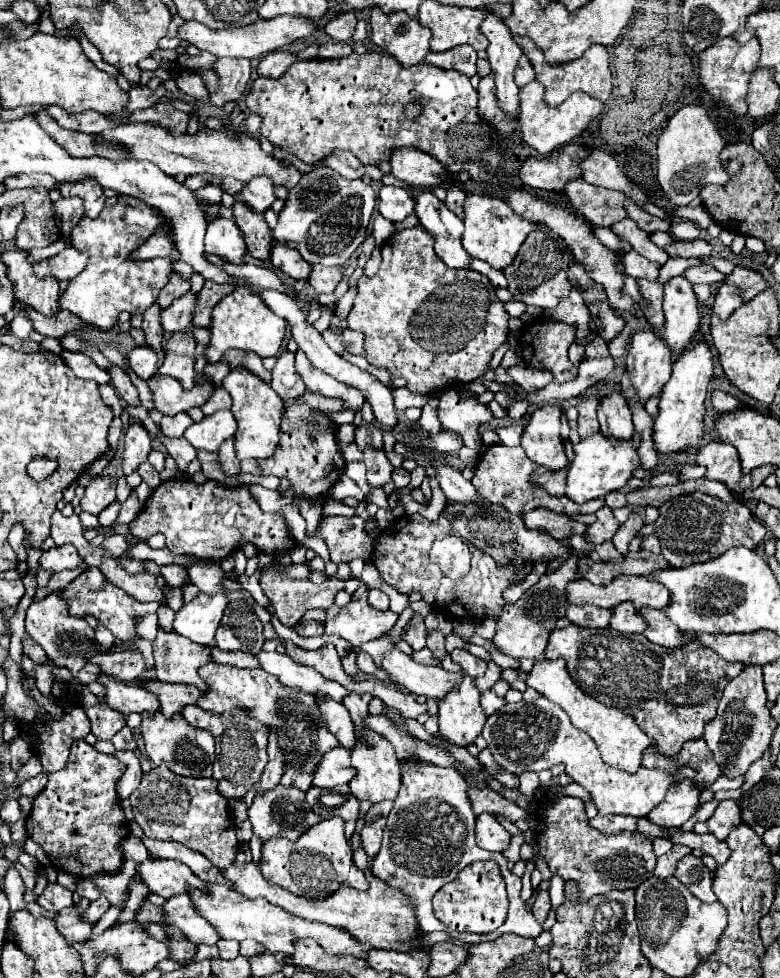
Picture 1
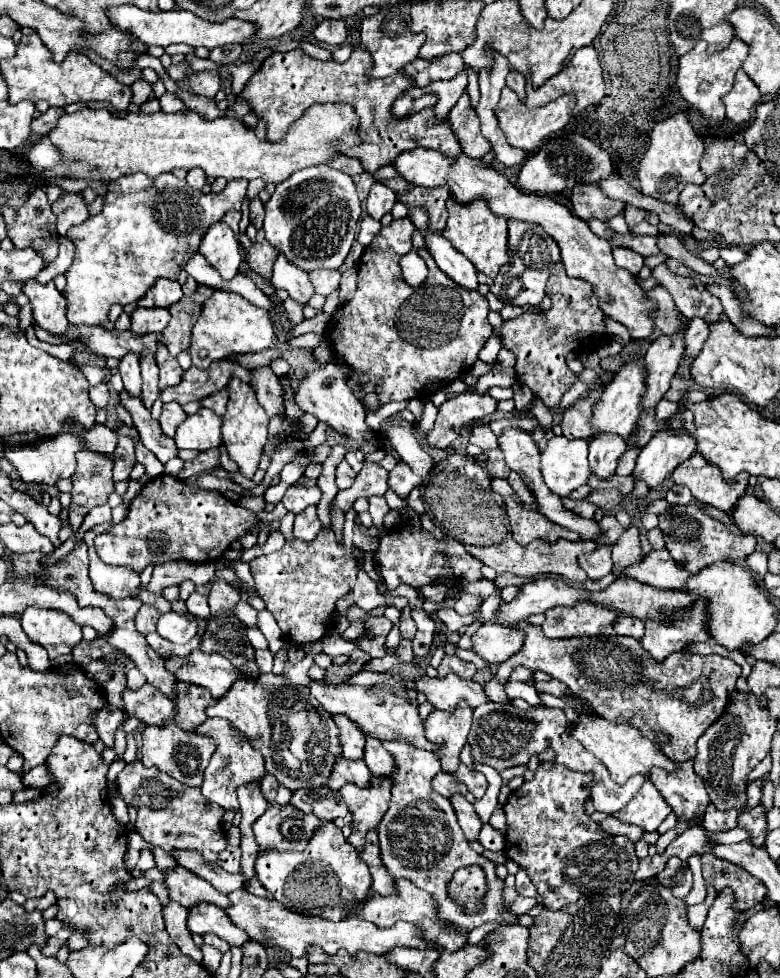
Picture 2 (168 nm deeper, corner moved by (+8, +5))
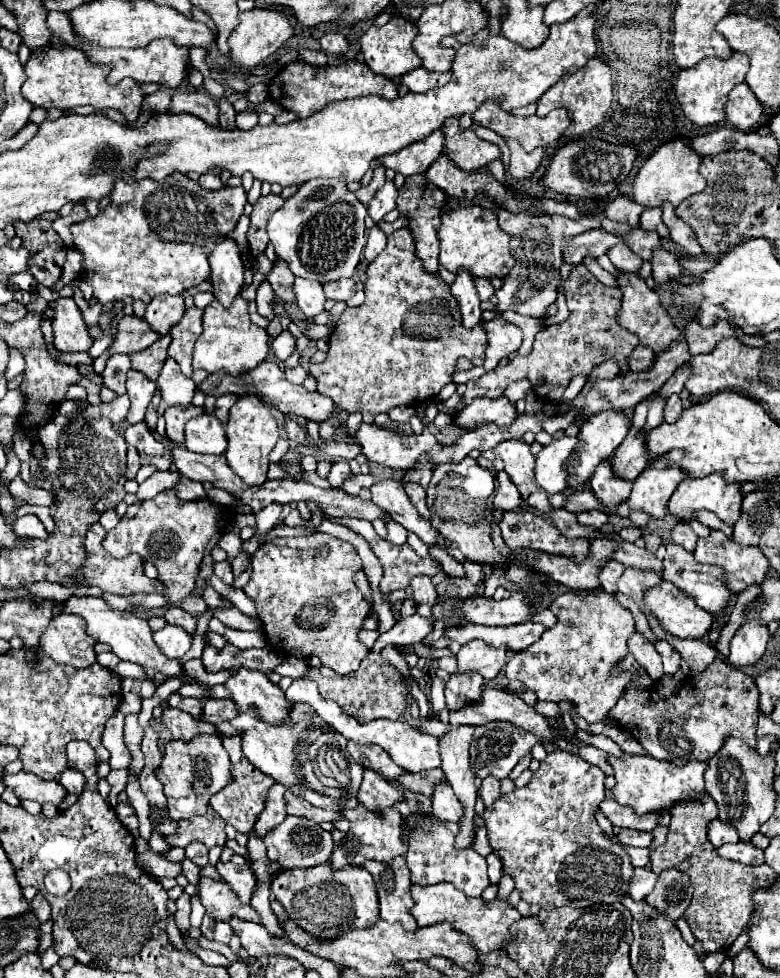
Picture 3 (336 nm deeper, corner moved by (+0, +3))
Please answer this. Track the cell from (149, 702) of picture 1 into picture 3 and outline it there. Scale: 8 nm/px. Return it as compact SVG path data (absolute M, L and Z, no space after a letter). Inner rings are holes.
M170 706L164 708L162 722L164 722L164 724L168 726L168 730L172 732L172 740L190 742L194 736L202 736L202 734L220 736L218 728L212 726L210 722L196 720L196 718L192 718L190 714L180 714L180 710L172 710Z

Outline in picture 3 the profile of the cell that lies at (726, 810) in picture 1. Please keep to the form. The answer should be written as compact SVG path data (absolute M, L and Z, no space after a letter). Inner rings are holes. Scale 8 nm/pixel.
M716 818L716 820L712 820L710 826L708 826L708 840L712 842L714 848L720 848L722 844L738 842L738 834L736 834L736 828L734 828L734 826L722 824L722 822Z

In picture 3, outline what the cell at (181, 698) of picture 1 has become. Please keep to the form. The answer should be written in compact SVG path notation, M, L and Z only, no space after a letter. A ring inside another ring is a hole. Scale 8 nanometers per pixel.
M218 698L204 700L204 720L218 726L218 730L226 736L240 734L240 730L236 730L230 724L238 714L240 712L236 710L236 704L232 700L218 700Z

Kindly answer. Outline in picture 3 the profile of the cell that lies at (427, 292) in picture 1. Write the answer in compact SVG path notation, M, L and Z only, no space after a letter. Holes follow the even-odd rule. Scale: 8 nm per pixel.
M400 228L388 236L386 248L370 262L366 282L366 300L358 308L346 308L330 334L330 350L322 364L310 364L308 372L318 380L318 392L330 396L336 406L354 414L362 414L362 422L372 422L376 414L388 412L400 404L428 402L452 382L454 364L460 356L468 358L474 366L484 364L486 334L482 326L464 330L460 326L460 310L450 294L450 286L434 274L420 272L420 262L412 250L412 236Z

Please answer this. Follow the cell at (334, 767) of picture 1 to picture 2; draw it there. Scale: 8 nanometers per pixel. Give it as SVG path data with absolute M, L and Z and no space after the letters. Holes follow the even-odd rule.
M336 756L334 768L330 772L330 776L326 778L328 788L332 790L340 790L346 782L354 782L358 786L368 786L368 778L370 778L370 770L364 764L364 760L348 760L344 756Z

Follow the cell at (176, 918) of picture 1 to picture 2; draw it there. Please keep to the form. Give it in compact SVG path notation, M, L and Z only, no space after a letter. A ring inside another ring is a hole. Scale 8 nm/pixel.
M196 904L192 908L188 908L188 920L186 920L188 928L192 934L216 934L220 938L224 938L230 946L242 946L248 940L246 932L240 932L240 928L236 928L228 916L224 916L224 910L214 906L214 904Z

